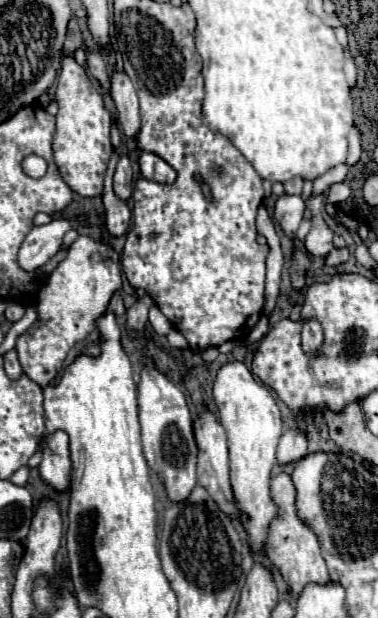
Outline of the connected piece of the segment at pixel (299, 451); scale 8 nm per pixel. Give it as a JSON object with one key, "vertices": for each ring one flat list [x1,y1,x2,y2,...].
{"vertices":[[289,429,283,433,277,447,277,465,285,467,287,463,295,463,307,455,307,437,299,429]]}

